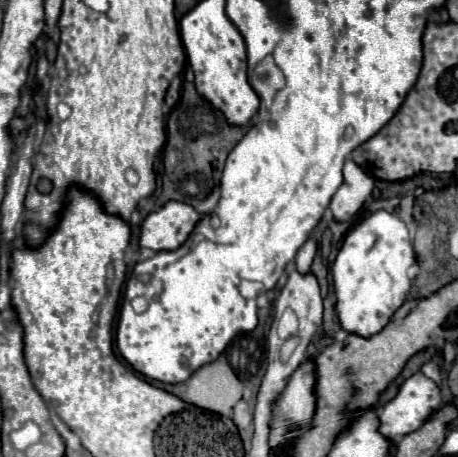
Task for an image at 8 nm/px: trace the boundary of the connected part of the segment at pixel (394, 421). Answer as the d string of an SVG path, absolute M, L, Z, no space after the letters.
M417 372L411 378L407 378L401 384L399 394L389 404L383 406L379 414L381 418L379 430L391 440L399 440L401 436L417 430L431 414L431 410L439 408L439 404L441 404L439 386L423 372Z

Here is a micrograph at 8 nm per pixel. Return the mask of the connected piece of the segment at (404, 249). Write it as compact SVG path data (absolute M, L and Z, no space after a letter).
M377 210L351 228L333 264L335 312L339 328L361 338L381 332L409 296L411 278L407 276L407 270L415 262L417 256L407 226L397 216Z

